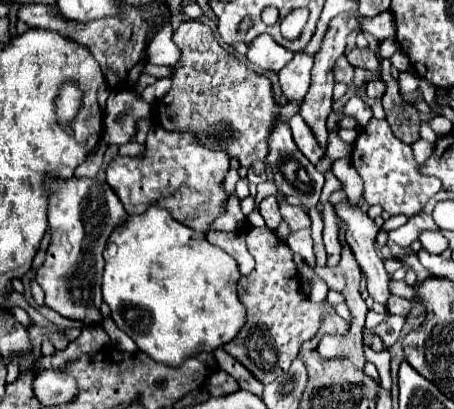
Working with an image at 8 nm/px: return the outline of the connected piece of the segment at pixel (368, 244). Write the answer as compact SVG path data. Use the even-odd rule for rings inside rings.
M341 202L335 206L337 214L345 220L347 224L347 242L367 278L367 292L375 302L385 304L391 298L391 290L389 290L389 280L391 276L387 274L383 260L379 256L379 252L375 250L375 236L379 232L379 228L375 226L375 222L357 210L351 210L349 202Z

